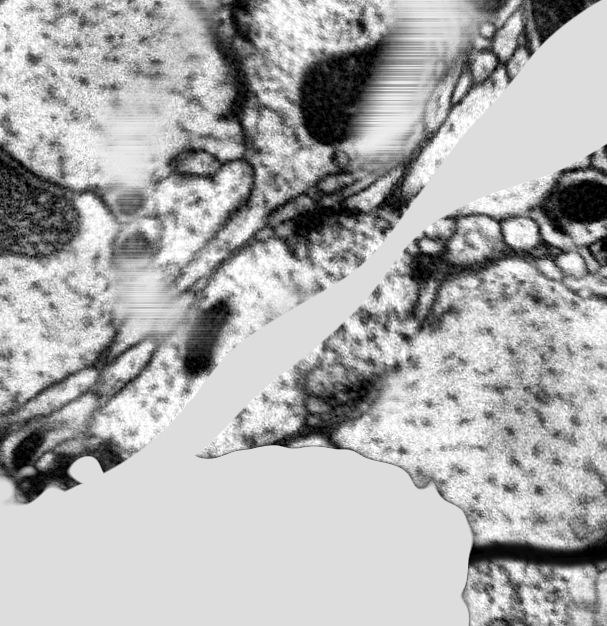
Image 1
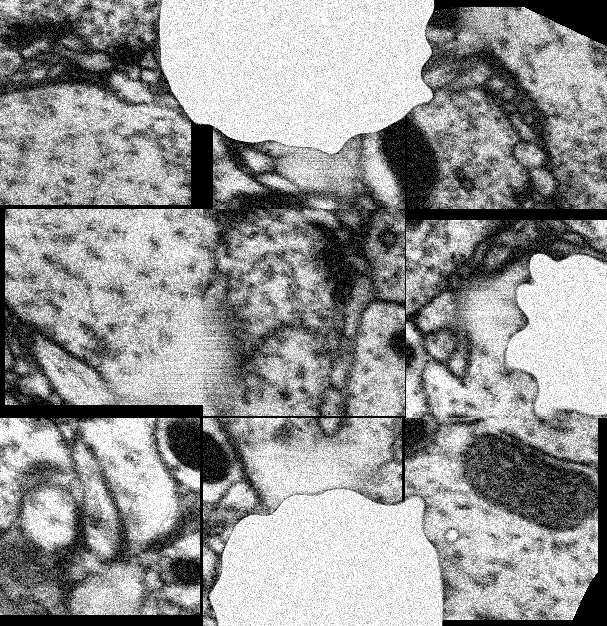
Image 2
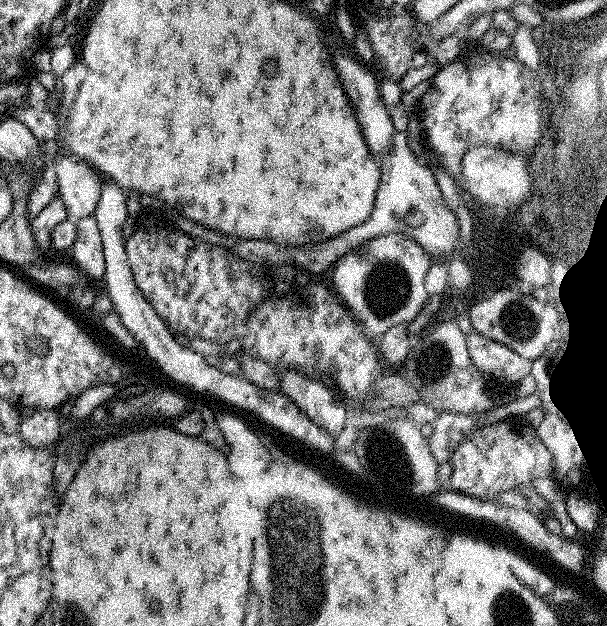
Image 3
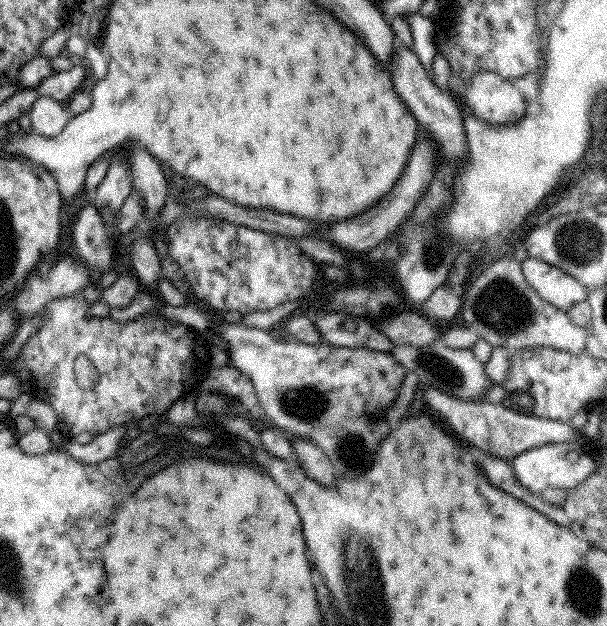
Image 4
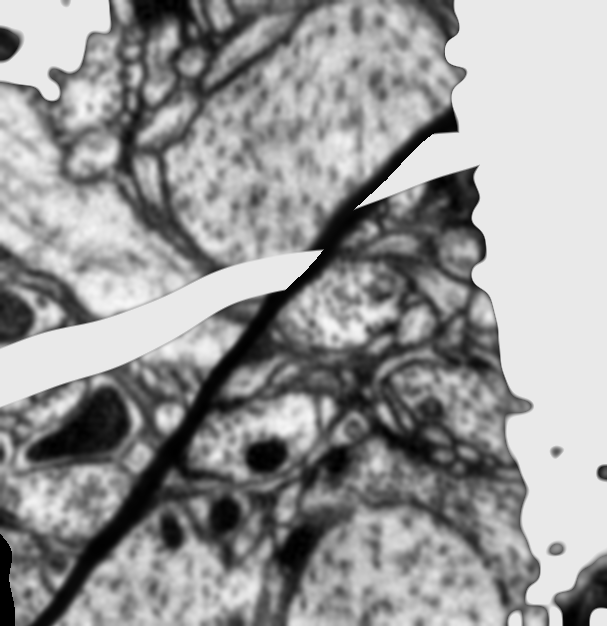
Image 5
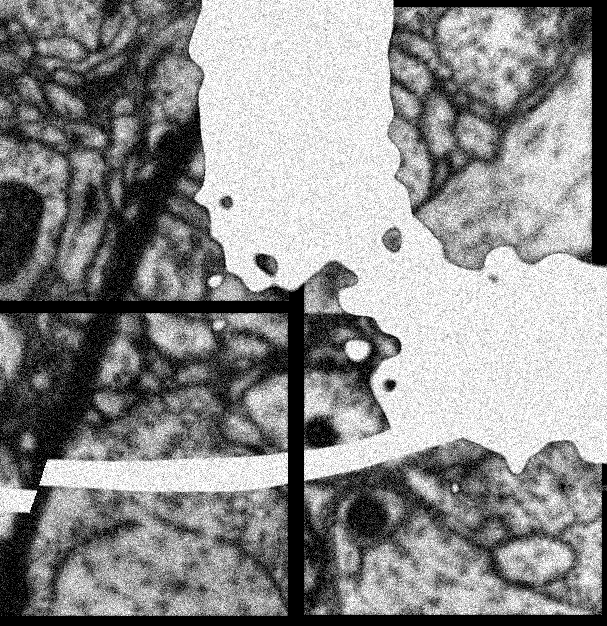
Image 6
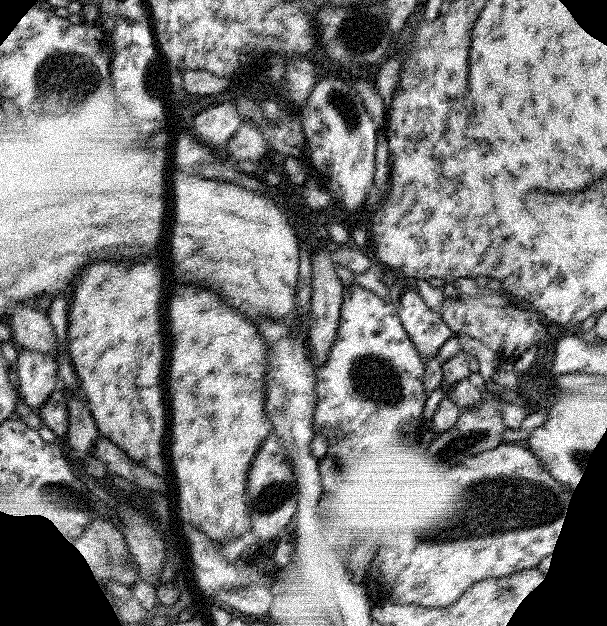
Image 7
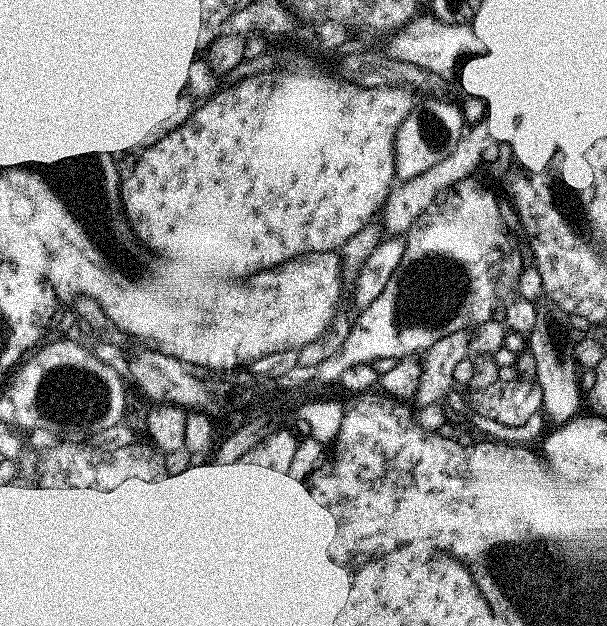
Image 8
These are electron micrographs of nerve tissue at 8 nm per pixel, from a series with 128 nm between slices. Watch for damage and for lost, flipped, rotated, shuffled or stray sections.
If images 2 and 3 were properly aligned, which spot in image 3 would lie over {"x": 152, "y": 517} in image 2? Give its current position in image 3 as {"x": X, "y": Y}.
{"x": 470, "y": 269}

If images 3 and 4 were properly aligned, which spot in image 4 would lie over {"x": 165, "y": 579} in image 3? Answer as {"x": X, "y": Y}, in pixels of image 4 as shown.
{"x": 224, "y": 583}

